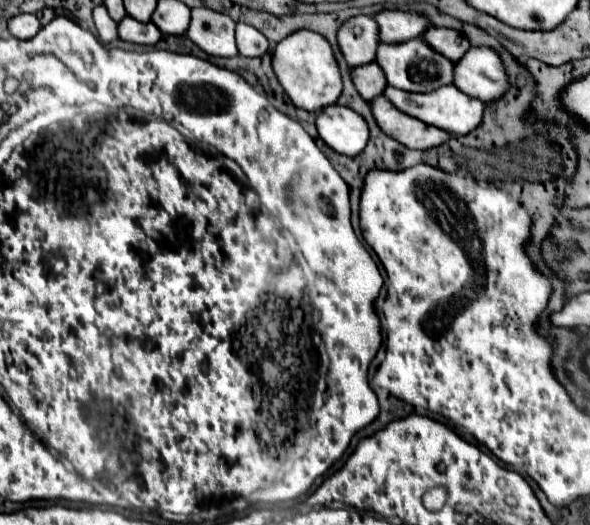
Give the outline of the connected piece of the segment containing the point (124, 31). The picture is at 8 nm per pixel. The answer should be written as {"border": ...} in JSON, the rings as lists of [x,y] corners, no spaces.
{"border":[[[125,17],[119,21],[119,39],[139,45],[155,45],[161,39],[161,33],[153,23],[139,23],[133,17]]]}

